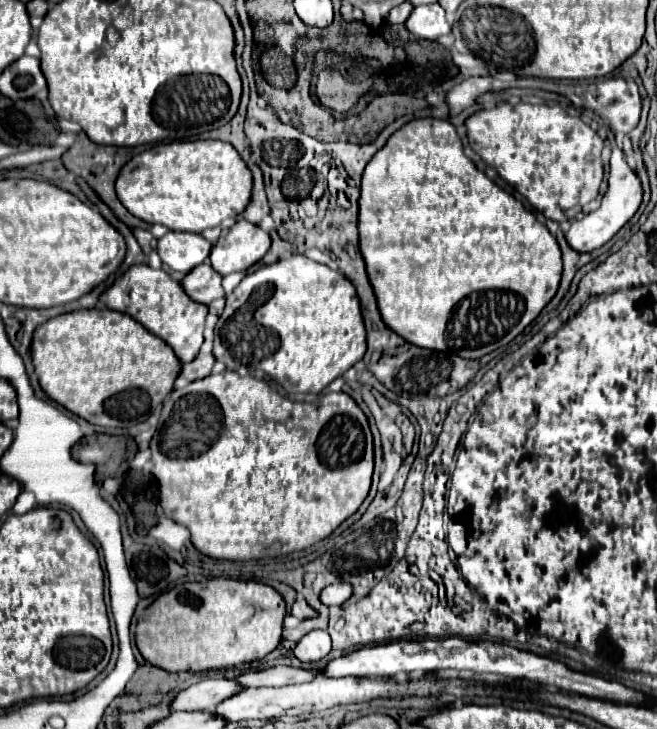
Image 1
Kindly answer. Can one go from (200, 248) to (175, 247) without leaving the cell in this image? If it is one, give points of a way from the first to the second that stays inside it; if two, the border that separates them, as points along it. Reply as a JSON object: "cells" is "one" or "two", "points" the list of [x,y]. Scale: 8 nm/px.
{"cells":"one","points":[[187,246]]}

